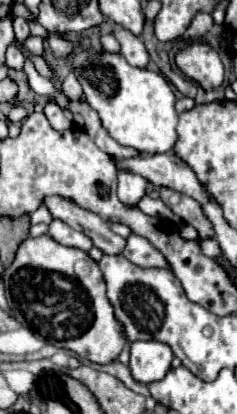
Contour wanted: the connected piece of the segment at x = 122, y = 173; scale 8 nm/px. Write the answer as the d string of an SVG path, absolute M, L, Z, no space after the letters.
M118 169L118 197L126 205L136 205L140 197L146 193L148 181L142 175L130 173L126 169Z

